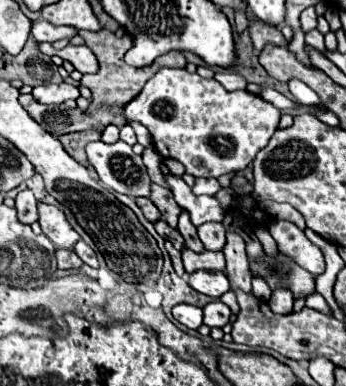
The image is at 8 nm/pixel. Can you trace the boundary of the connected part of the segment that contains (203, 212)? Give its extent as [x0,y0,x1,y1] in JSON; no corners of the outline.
[165,173,225,227]

